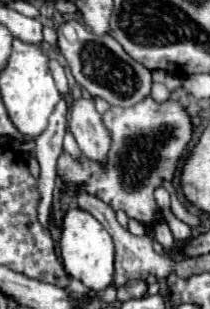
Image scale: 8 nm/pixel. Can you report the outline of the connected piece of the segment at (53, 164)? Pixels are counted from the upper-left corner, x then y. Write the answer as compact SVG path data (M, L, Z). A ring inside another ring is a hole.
M65 99L55 105L47 129L35 139L37 149L35 157L41 165L41 177L37 181L39 193L41 193L41 205L39 205L39 221L43 225L49 223L49 207L53 201L53 187L57 179L57 159L63 153L63 135L67 129L67 105Z

